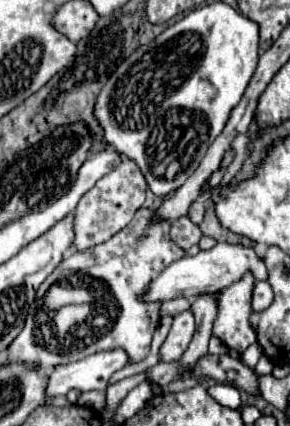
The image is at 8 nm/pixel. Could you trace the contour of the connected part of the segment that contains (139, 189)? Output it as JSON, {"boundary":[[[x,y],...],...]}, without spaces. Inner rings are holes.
{"boundary":[[[123,157],[119,167],[115,167],[111,173],[101,177],[95,187],[91,187],[79,201],[75,209],[75,219],[73,219],[73,247],[75,251],[87,251],[107,239],[111,239],[115,233],[119,233],[123,227],[129,225],[133,215],[143,207],[145,203],[145,193],[147,193],[147,181],[137,167],[137,163],[129,157]]]}

